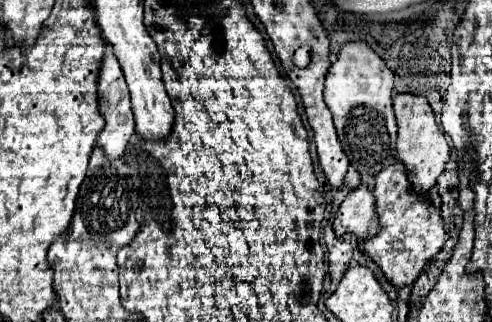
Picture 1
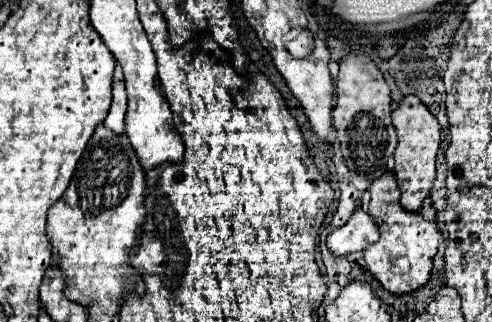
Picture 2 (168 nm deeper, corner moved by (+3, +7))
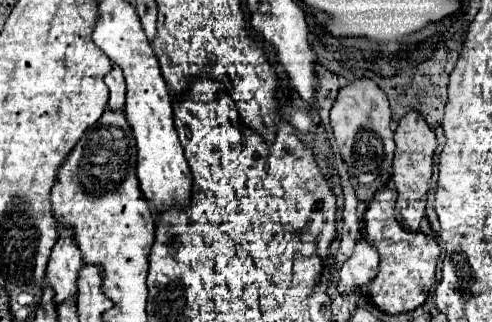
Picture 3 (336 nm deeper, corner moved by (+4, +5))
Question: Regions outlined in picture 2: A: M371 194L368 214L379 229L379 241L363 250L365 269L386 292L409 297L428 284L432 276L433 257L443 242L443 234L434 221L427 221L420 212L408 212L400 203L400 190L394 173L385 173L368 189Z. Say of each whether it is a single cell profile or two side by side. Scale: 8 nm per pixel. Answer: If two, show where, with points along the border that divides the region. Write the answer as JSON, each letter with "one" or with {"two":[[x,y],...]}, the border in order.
{"A":"one"}

